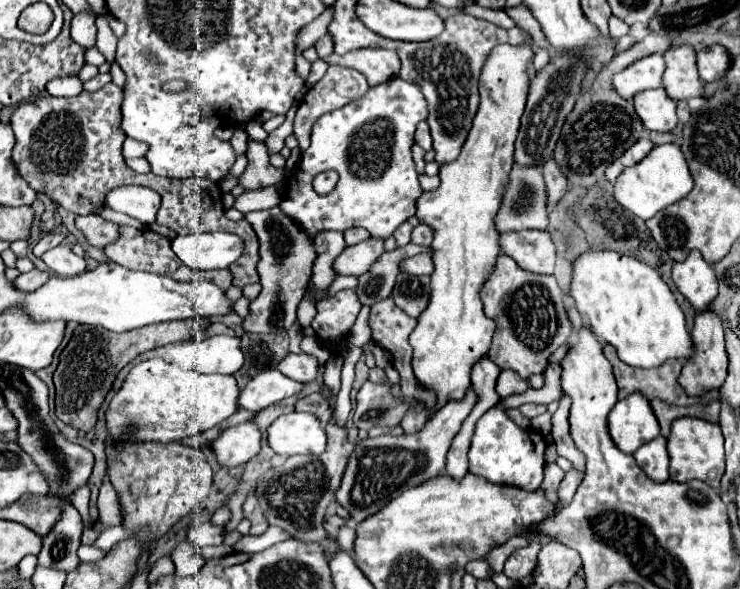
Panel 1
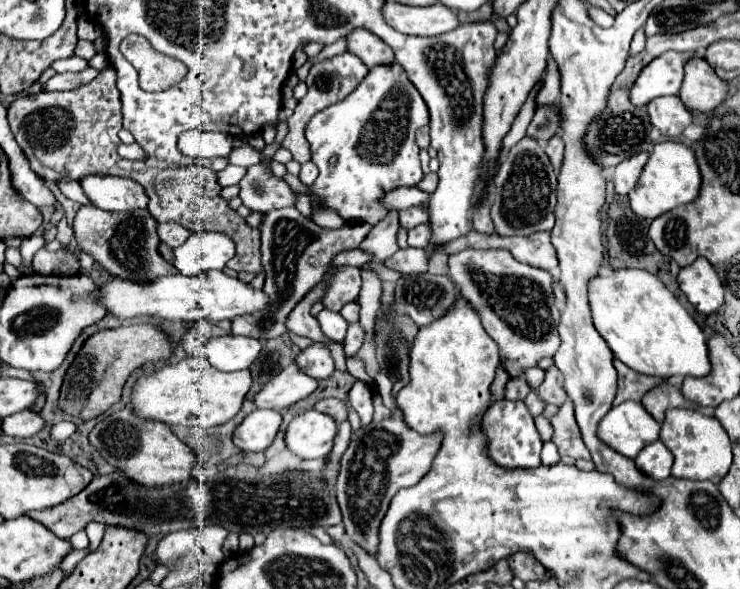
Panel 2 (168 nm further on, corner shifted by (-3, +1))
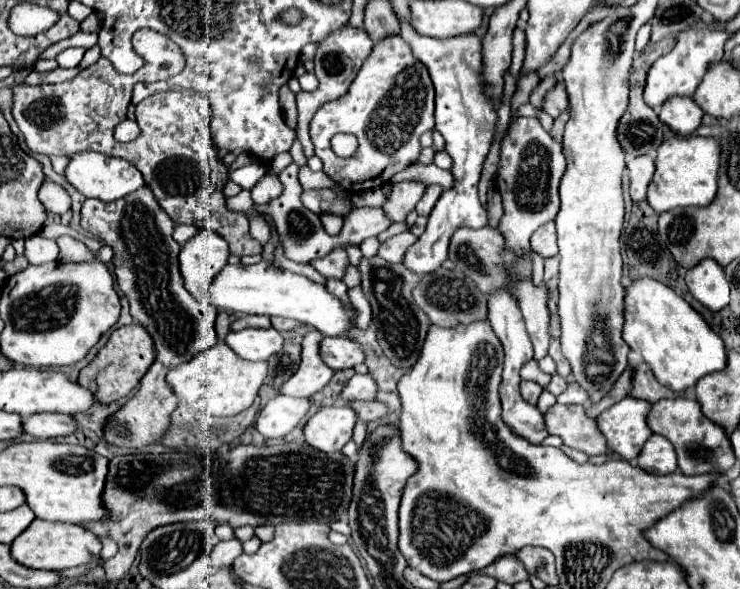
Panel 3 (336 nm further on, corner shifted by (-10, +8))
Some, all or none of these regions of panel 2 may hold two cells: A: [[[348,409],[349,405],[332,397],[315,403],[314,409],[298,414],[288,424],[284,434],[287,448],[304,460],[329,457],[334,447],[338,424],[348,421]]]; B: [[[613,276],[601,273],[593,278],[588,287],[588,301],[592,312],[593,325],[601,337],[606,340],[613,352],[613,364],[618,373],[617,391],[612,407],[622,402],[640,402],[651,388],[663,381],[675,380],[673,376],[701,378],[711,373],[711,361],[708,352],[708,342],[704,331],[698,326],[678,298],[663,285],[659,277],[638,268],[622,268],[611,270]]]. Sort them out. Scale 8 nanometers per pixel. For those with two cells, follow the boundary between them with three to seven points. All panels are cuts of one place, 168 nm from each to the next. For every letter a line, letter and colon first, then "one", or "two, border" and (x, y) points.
A: two, border (313, 409), (327, 413), (338, 423)
B: two, border (614, 358), (616, 357), (641, 373), (655, 375), (663, 380)

